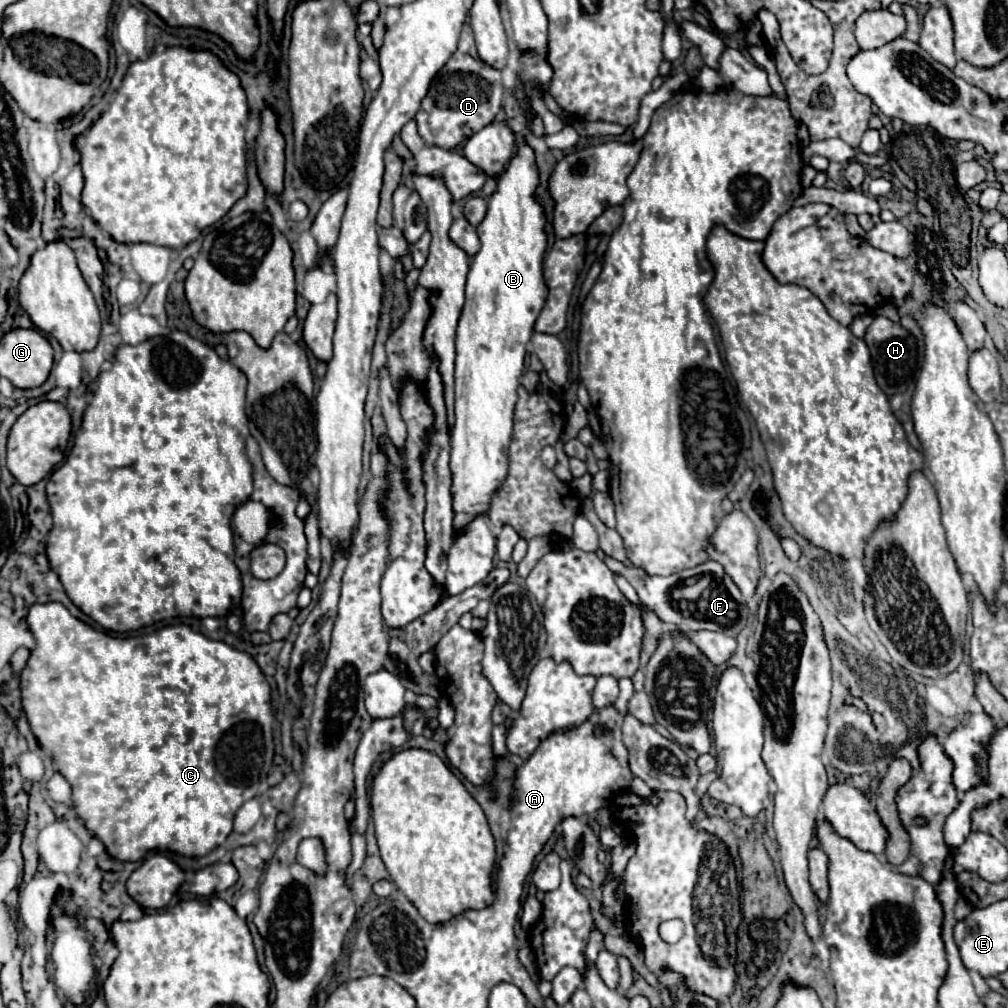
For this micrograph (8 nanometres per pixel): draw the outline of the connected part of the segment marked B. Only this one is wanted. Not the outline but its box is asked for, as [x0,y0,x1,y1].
[449,136,549,530]

